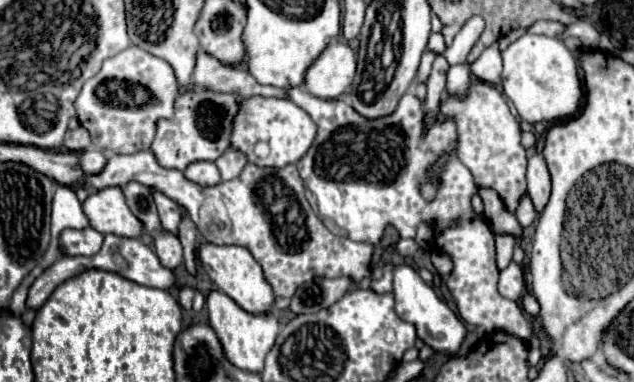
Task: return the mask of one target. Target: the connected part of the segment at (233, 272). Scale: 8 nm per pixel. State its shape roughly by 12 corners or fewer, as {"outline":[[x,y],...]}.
{"outline":[[197,246],[209,278],[251,314],[275,300],[243,246]]}

